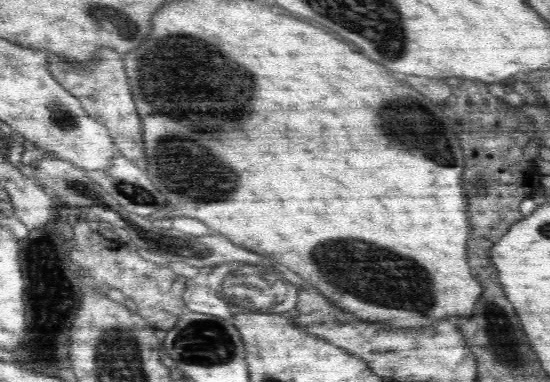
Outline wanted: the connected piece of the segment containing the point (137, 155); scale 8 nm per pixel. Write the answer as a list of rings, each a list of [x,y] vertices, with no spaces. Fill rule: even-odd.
[[[102,49],[98,53],[98,67],[80,68],[72,67],[72,64],[60,59],[60,57],[50,55],[48,57],[48,71],[52,77],[68,91],[73,97],[76,97],[84,111],[95,120],[104,124],[108,128],[110,136],[114,140],[117,151],[134,163],[140,170],[147,171],[147,159],[145,155],[144,138],[142,138],[142,124],[140,123],[140,114],[136,109],[136,104],[132,98],[127,73],[124,73],[124,63],[122,57],[116,55],[112,49]],[[112,63],[112,67],[108,65]]]

